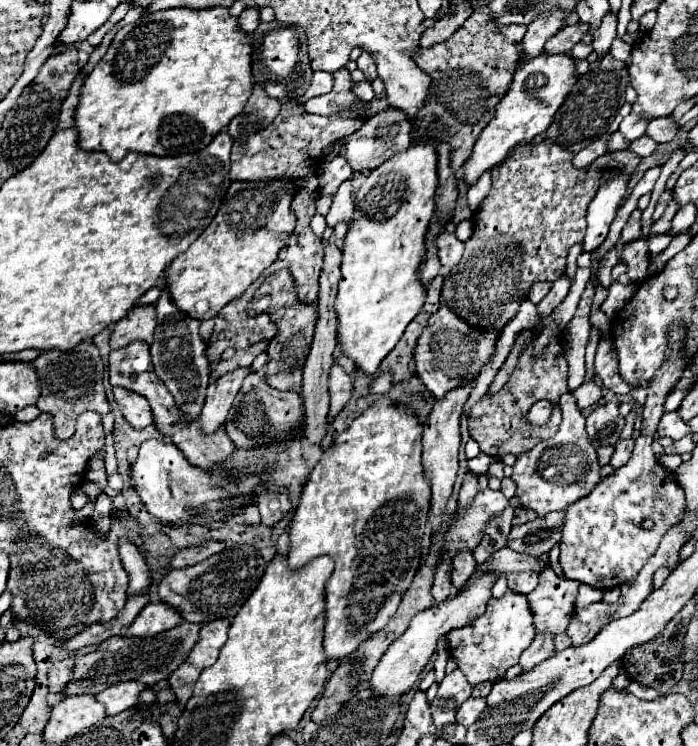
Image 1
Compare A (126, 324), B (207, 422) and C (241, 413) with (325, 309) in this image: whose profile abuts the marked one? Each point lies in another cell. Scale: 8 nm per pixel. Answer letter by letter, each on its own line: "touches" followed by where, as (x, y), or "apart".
A: apart
B: apart
C: touches (303, 407)

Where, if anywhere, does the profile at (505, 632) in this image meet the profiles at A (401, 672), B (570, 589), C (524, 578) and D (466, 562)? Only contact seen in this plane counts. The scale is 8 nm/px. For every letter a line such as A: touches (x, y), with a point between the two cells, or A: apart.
A: touches (472, 619)
B: touches (531, 613)
C: touches (517, 592)
D: apart

